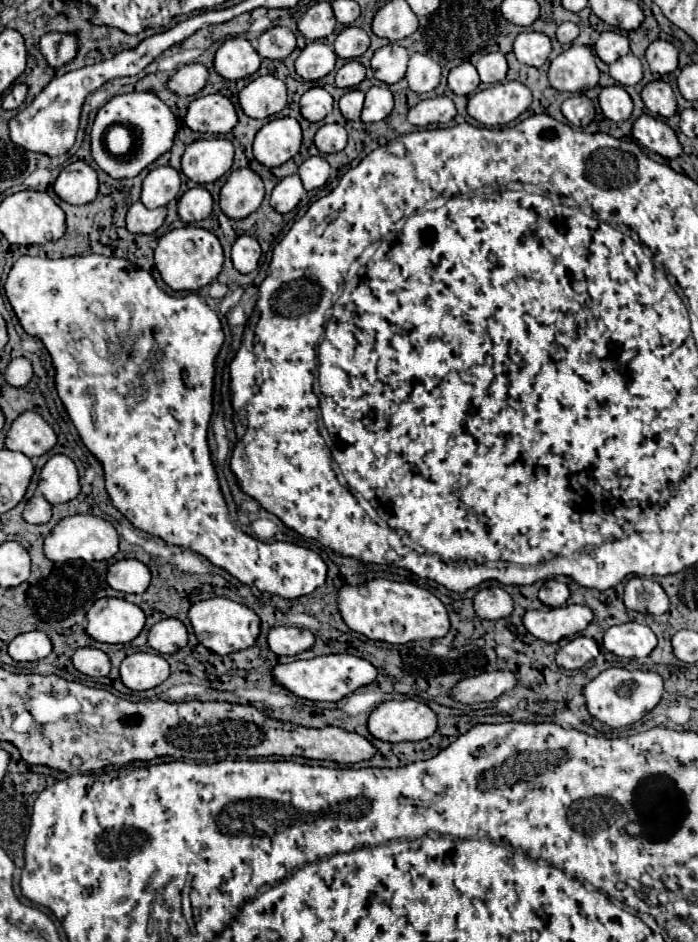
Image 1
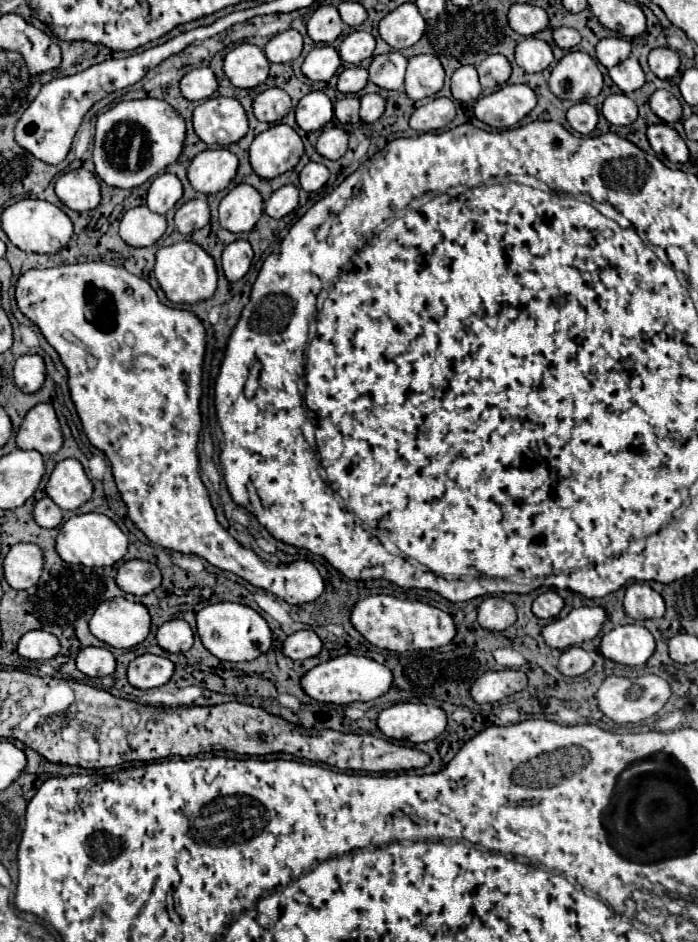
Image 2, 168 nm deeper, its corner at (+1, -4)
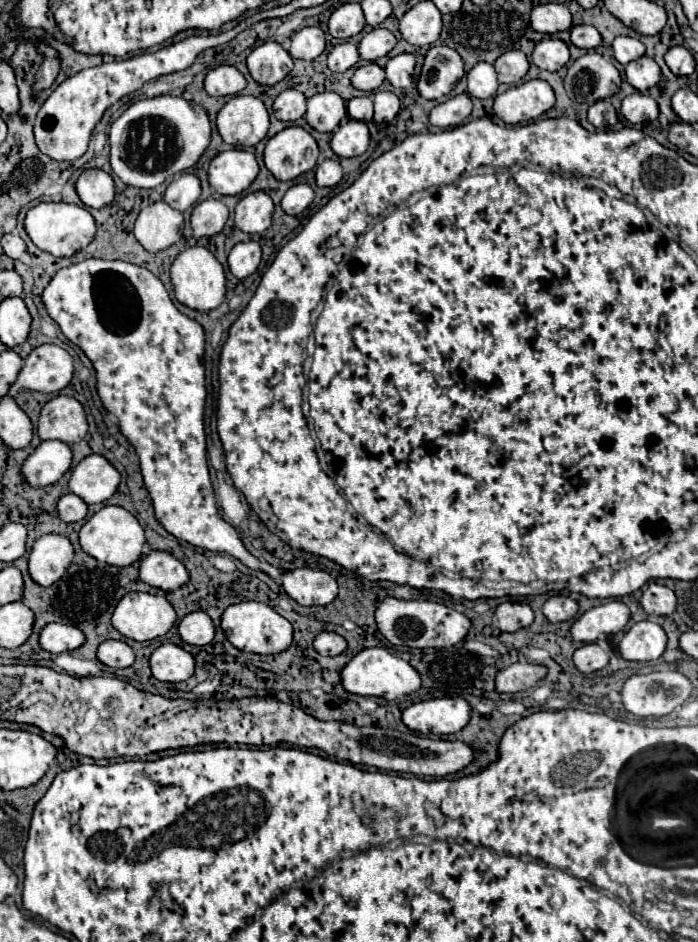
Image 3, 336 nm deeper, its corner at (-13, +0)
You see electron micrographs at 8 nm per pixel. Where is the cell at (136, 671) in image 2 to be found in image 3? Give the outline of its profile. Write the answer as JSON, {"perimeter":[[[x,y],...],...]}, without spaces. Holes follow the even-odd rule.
{"perimeter":[[[164,643],[150,655],[150,669],[158,681],[186,681],[194,673],[194,657],[178,645]]]}

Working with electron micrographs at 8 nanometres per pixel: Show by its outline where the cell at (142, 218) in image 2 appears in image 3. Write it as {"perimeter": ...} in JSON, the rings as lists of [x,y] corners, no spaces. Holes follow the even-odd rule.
{"perimeter":[[[156,201],[140,211],[134,225],[134,237],[144,249],[156,253],[180,239],[182,225],[184,217],[180,211],[172,209],[164,201]]]}

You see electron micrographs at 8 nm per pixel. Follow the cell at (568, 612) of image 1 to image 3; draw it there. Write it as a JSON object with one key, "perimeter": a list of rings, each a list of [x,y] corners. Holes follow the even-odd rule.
{"perimeter":[[[610,601],[598,607],[588,609],[584,615],[580,615],[570,633],[574,641],[582,643],[594,643],[598,639],[606,639],[626,627],[630,619],[630,611],[622,601]]]}

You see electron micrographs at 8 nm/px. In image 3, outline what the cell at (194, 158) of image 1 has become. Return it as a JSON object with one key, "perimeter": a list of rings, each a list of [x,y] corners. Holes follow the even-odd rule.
{"perimeter":[[[230,149],[218,153],[210,161],[208,179],[218,195],[238,195],[250,187],[258,175],[258,161],[254,153],[244,149]]]}

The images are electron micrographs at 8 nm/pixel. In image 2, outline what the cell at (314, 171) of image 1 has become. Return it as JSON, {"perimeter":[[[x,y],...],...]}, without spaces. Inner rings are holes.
{"perimeter":[[[308,163],[300,171],[300,185],[304,191],[318,191],[330,177],[330,171],[322,163]]]}

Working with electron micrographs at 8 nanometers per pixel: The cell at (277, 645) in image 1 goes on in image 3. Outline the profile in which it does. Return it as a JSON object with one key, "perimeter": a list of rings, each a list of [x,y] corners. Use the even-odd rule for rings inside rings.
{"perimeter":[[[322,631],[314,639],[314,649],[320,655],[340,655],[346,649],[346,639],[332,631]]]}

